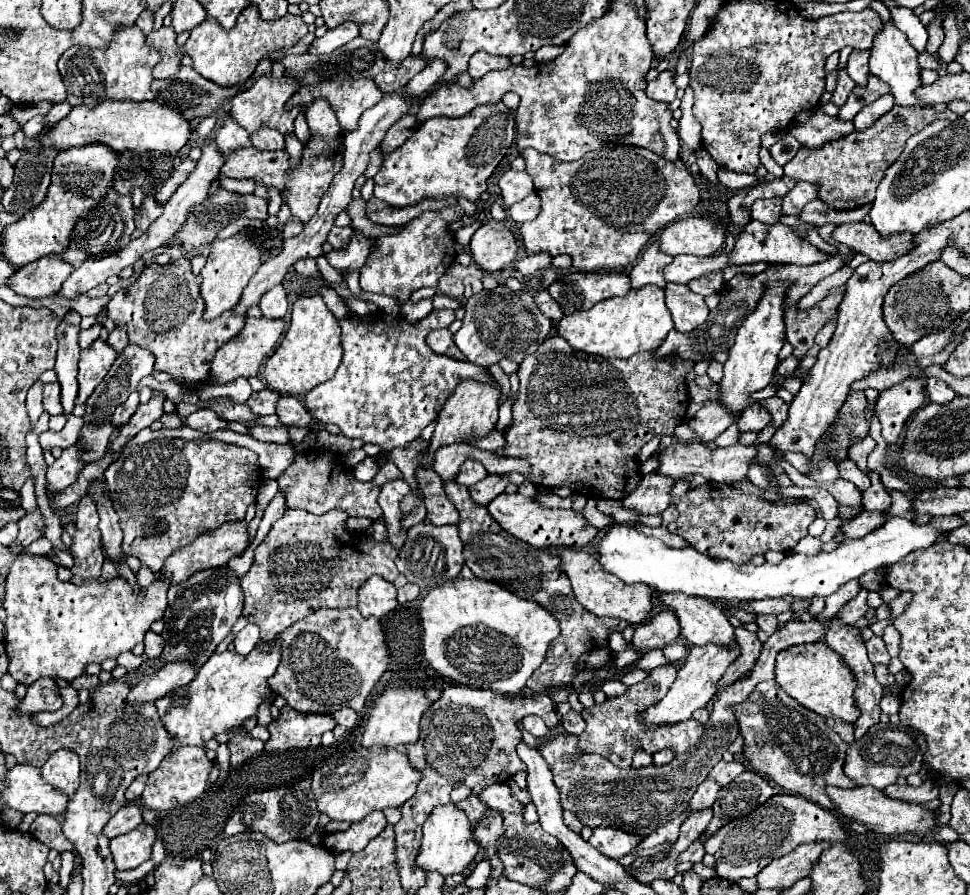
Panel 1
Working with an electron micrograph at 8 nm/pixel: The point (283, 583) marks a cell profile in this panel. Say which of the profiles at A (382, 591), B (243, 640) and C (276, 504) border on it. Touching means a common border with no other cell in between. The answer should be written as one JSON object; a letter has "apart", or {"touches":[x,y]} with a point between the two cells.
{"A":{"touches":[366,580]},"B":{"touches":[258,627]},"C":{"touches":[271,525]}}

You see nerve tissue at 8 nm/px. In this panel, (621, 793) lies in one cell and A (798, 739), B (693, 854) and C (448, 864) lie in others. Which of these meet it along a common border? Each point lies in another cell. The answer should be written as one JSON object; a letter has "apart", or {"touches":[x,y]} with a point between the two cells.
{"A":{"touches":[744,700]},"B":"apart","C":"apart"}

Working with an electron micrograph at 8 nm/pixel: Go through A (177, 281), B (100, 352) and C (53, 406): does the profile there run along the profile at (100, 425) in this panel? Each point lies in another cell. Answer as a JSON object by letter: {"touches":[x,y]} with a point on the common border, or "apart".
{"A":{"touches":[147,350]},"B":{"touches":[102,378]},"C":"apart"}

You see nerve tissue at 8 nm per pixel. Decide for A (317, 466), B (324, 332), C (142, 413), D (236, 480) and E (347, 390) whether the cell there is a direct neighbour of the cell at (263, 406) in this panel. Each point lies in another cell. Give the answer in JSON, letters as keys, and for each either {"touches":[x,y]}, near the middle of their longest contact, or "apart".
{"A":"apart","B":{"touches":[273,389]},"C":"apart","D":"apart","E":"apart"}

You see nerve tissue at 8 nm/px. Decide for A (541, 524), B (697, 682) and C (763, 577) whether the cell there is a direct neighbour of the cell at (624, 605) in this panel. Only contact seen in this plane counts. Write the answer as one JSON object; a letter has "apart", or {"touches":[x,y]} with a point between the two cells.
{"A":{"touches":[571,547]},"B":"apart","C":{"touches":[620,578]}}

